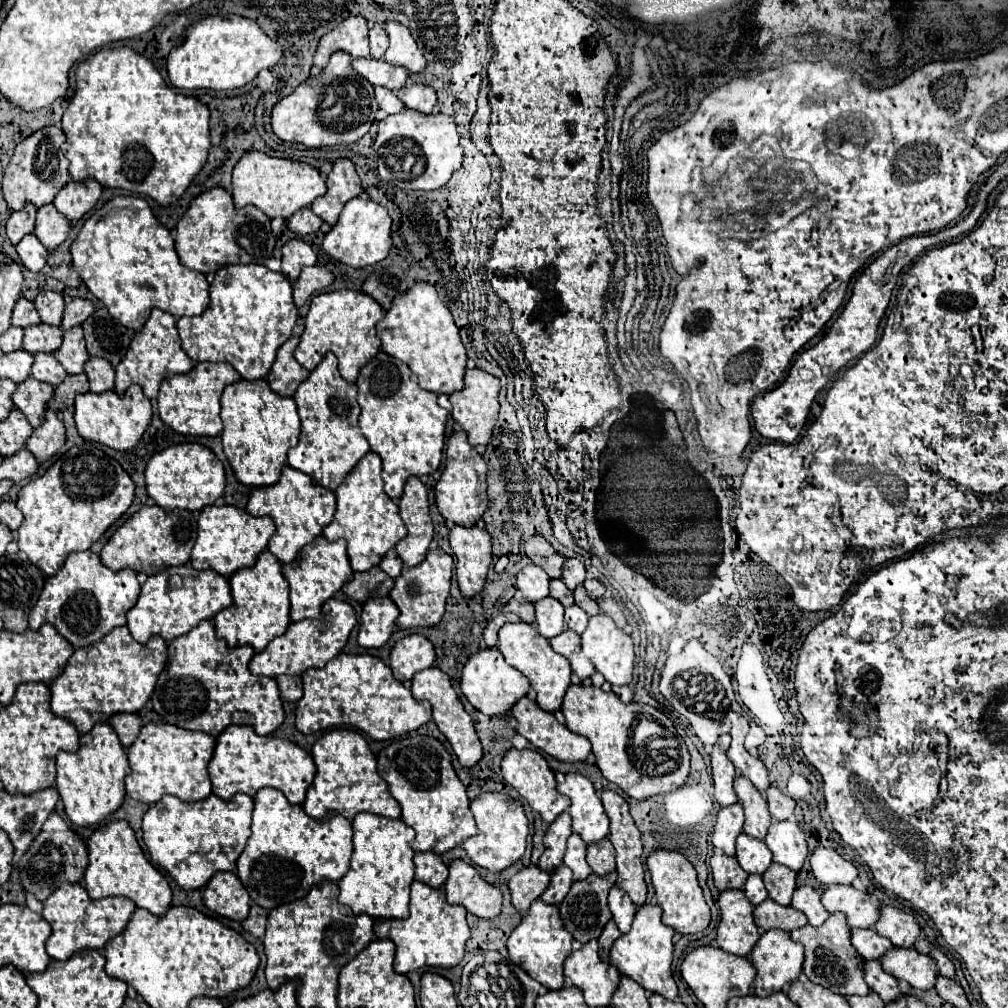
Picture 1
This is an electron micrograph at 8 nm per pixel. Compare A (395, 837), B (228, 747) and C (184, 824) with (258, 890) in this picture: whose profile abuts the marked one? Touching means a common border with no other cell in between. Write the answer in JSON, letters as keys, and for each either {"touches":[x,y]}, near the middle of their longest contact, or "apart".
{"A":{"touches":[351,853]},"B":{"touches":[280,791]},"C":{"touches":[249,835]}}

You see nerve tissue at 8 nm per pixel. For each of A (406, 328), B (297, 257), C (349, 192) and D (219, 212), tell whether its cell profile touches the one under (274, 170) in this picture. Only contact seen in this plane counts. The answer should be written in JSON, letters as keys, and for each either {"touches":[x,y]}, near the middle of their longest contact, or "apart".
{"A":"apart","B":"apart","C":{"touches":[322,194]},"D":{"touches":[247,205]}}

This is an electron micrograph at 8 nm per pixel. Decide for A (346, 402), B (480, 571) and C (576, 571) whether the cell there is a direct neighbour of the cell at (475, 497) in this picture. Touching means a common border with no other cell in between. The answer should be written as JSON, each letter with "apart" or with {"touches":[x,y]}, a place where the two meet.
{"A":"apart","B":{"touches":[465,525]},"C":"apart"}

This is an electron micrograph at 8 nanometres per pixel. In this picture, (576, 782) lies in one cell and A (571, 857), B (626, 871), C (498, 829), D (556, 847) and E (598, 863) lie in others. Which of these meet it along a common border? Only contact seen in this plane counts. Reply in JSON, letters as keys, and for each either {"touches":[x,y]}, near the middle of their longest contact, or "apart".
{"A":{"touches":[581,837]},"B":{"touches":[605,812]},"C":"apart","D":{"touches":[571,820]},"E":{"touches":[597,841]}}

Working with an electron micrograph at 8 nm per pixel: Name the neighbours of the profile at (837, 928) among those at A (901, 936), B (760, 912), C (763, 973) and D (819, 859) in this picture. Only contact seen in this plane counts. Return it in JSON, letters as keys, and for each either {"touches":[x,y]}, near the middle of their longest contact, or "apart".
{"A":"apart","B":{"touches":[799,927]},"C":{"touches":[803,950]},"D":"apart"}

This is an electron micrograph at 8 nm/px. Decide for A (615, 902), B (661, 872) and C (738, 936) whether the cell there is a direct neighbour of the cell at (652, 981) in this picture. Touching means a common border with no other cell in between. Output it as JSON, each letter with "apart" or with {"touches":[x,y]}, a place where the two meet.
{"A":{"touches":[631,921]},"B":{"touches":[662,920]},"C":"apart"}

